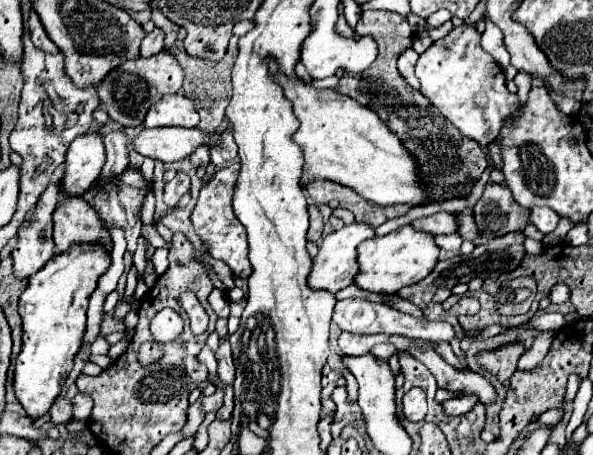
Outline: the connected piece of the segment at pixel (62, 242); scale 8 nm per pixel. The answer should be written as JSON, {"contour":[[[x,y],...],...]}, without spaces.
{"contour":[[[66,194],[54,210],[56,254],[64,252],[72,244],[84,242],[102,242],[108,250],[112,248],[112,240],[94,208],[90,208],[82,198]]]}

